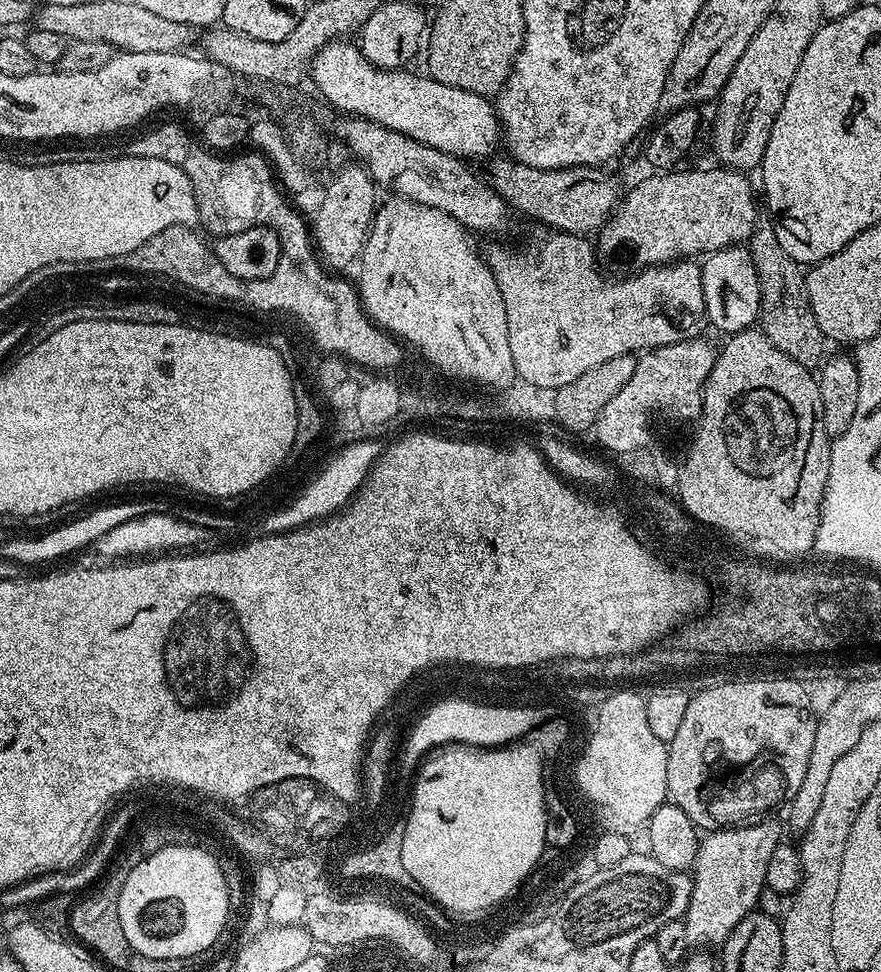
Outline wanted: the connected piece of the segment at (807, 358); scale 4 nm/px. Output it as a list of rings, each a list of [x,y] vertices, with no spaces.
[[[757,219],[756,229],[752,231],[752,236],[746,242],[746,247],[748,253],[752,255],[754,270],[758,270],[758,282],[760,283],[759,331],[764,332],[766,338],[770,338],[770,342],[774,342],[774,346],[778,346],[778,350],[782,350],[782,354],[794,358],[794,362],[805,366],[819,365],[825,355],[826,338],[822,334],[822,330],[818,326],[818,318],[814,318],[814,310],[810,306],[810,298],[804,281],[805,269],[797,260],[790,258],[790,254],[786,254],[786,250],[782,250],[781,244],[778,242],[778,234],[774,234],[771,219]]]

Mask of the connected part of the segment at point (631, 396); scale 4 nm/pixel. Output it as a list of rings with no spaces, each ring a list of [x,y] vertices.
[[[707,339],[683,340],[674,342],[670,346],[662,346],[645,351],[636,361],[634,374],[630,374],[628,390],[617,394],[614,401],[616,408],[616,435],[608,440],[609,446],[619,448],[638,448],[648,438],[648,418],[655,411],[667,411],[671,416],[695,415],[696,409],[702,408],[704,401],[704,383],[708,380],[710,370],[716,361],[717,349],[707,344]]]

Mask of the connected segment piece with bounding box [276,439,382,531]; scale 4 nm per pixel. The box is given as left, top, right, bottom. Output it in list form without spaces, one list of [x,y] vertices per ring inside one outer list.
[[[368,439],[350,442],[331,457],[332,461],[317,474],[308,480],[307,491],[300,500],[292,504],[290,508],[284,508],[276,520],[281,531],[289,531],[293,528],[303,528],[306,524],[315,524],[318,520],[324,520],[333,516],[335,512],[345,508],[351,502],[356,491],[362,487],[364,480],[370,474],[370,470],[378,462],[382,451],[379,439]]]

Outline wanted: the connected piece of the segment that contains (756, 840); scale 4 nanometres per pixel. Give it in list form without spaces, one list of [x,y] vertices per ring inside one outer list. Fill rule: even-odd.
[[[760,818],[743,826],[718,828],[709,831],[701,839],[698,858],[690,869],[692,877],[692,898],[690,906],[684,911],[683,922],[686,926],[686,938],[692,946],[723,945],[724,940],[732,933],[734,926],[742,922],[751,912],[757,911],[757,904],[762,890],[765,888],[766,868],[771,855],[778,851],[782,844],[780,828],[772,818]]]

